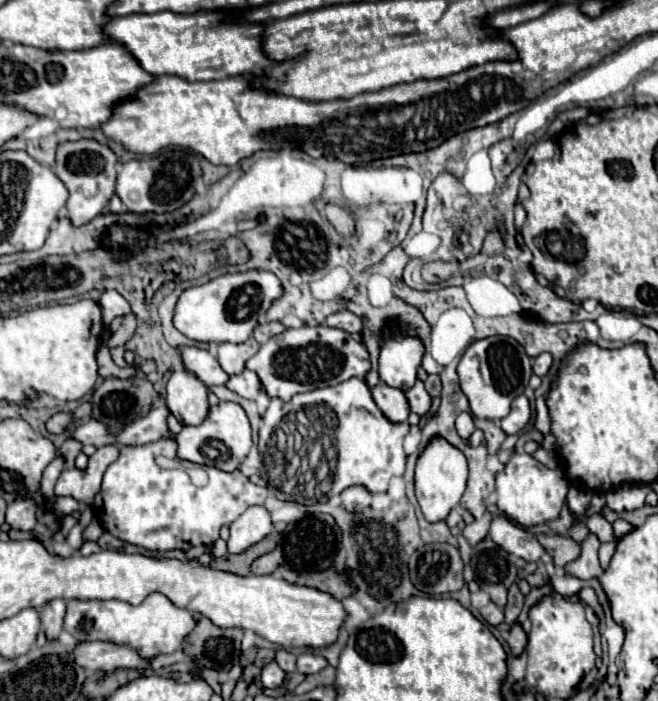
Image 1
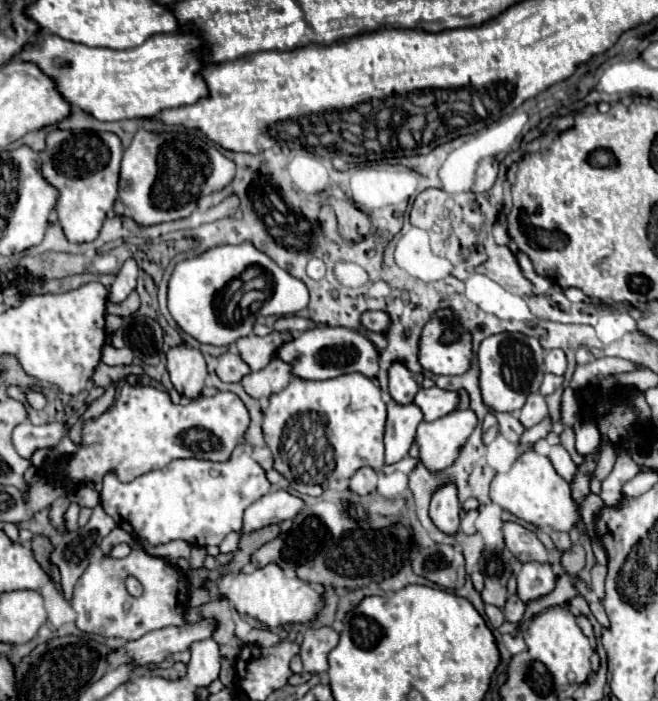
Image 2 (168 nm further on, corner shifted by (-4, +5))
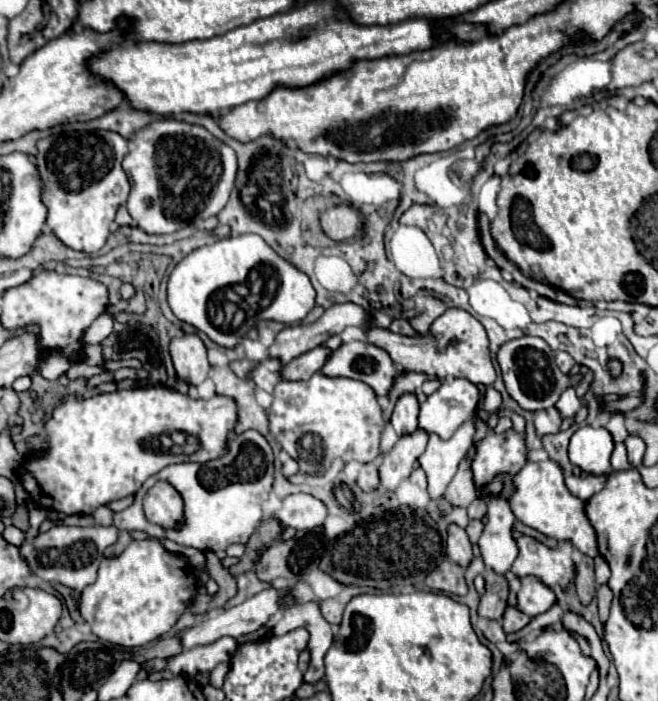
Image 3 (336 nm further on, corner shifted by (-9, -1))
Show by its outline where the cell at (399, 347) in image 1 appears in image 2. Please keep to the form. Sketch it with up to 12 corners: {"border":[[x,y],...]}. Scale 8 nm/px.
{"border":[[403,361],[389,367],[389,393],[411,403],[419,385]]}

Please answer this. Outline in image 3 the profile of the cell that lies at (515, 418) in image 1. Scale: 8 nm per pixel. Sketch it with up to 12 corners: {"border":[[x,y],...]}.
{"border":[[556,407],[536,413],[540,437],[560,431],[562,417]]}

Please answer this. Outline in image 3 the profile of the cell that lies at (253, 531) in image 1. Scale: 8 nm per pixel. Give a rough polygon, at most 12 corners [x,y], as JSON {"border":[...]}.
{"border":[[308,493],[288,495],[274,517],[284,527],[310,531],[328,509]]}

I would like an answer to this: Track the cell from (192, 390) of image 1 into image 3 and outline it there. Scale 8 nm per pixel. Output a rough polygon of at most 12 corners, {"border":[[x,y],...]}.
{"border":[[196,333],[172,339],[176,375],[200,385],[208,377],[206,347]]}

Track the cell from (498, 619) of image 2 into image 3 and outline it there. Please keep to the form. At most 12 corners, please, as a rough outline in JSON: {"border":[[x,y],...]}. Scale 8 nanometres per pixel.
{"border":[[488,621],[484,637],[492,643],[506,639],[498,621]]}

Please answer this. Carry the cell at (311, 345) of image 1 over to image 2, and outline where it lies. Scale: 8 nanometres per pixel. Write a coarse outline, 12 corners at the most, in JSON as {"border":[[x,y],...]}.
{"border":[[317,325],[285,341],[275,359],[293,375],[371,379],[379,353],[363,333]]}

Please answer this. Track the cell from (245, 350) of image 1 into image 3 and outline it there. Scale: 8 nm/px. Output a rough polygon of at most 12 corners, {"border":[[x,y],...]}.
{"border":[[336,303],[318,321],[280,331],[270,355],[290,363],[340,335],[366,341],[370,313]]}

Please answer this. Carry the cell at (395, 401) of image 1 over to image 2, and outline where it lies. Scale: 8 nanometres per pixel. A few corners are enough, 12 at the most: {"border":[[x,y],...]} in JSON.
{"border":[[387,403],[385,461],[409,453],[423,413],[415,403]]}

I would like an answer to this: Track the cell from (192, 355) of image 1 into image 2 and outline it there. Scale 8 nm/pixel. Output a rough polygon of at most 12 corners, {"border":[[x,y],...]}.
{"border":[[237,353],[217,357],[221,381],[239,383],[249,367]]}

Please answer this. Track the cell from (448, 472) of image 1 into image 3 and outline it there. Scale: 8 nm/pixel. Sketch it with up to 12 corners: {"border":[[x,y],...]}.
{"border":[[448,527],[448,559],[462,569],[474,559],[468,535]]}

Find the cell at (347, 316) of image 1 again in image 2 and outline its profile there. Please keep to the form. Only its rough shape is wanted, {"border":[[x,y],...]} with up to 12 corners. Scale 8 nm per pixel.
{"border":[[365,311],[361,327],[383,333],[389,327],[387,313]]}

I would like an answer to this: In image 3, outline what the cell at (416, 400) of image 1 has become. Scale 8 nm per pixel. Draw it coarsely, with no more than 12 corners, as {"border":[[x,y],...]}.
{"border":[[446,379],[420,405],[418,427],[450,439],[474,415],[480,389]]}

